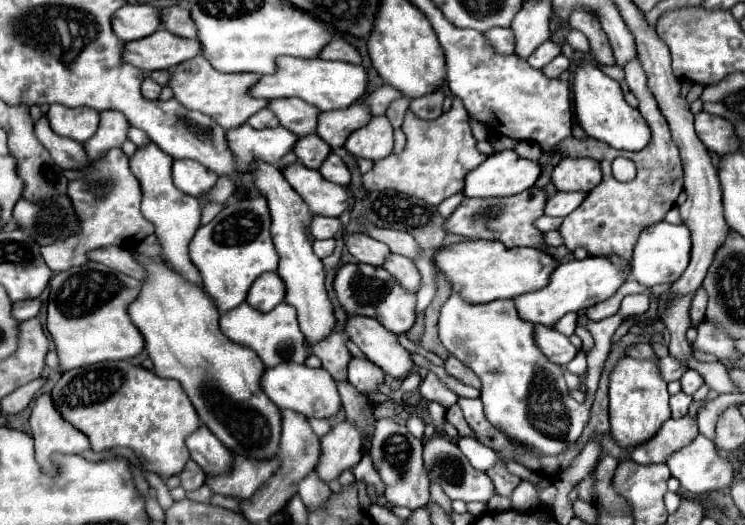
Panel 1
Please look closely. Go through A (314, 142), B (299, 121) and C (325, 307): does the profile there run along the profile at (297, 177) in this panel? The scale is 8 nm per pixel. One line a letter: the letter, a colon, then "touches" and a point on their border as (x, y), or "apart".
A: touches (307, 167)
B: apart
C: touches (297, 192)

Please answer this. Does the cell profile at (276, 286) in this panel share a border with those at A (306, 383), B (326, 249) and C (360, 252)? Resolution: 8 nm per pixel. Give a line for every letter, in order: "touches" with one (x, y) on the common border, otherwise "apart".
A: apart
B: apart
C: apart

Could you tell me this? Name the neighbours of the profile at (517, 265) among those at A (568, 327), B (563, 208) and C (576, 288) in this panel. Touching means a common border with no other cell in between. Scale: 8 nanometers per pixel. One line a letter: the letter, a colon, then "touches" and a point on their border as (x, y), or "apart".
A: apart
B: apart
C: touches (539, 288)

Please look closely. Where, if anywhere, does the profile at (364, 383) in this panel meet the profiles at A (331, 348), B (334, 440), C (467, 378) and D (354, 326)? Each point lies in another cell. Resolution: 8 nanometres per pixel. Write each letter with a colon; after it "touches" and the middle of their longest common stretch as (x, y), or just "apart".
A: touches (347, 365)
B: apart
C: apart
D: touches (376, 364)

